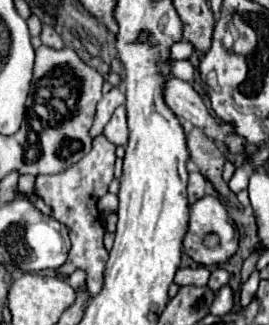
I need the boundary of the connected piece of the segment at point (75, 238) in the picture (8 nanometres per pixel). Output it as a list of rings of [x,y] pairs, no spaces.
[[[104,134],[94,138],[94,146],[92,150],[74,166],[70,166],[68,170],[60,172],[60,174],[40,174],[36,176],[36,184],[34,184],[34,192],[36,196],[40,196],[46,206],[50,206],[52,216],[62,222],[68,232],[70,232],[70,242],[72,248],[68,252],[68,260],[56,270],[60,276],[68,278],[74,270],[84,270],[86,272],[86,286],[90,296],[98,294],[98,290],[102,290],[102,276],[104,276],[104,266],[106,266],[106,258],[108,258],[108,250],[102,244],[104,238],[104,224],[100,220],[100,212],[96,208],[98,200],[108,192],[108,184],[114,178],[114,150],[116,146],[112,142],[106,140]]]

